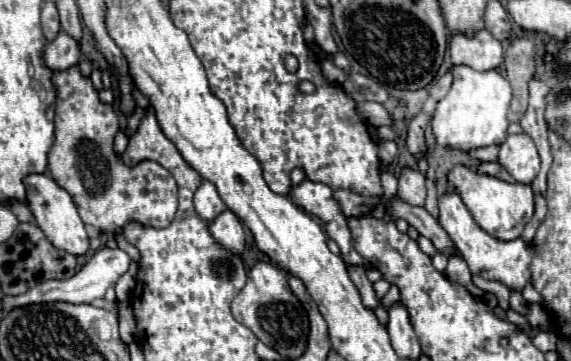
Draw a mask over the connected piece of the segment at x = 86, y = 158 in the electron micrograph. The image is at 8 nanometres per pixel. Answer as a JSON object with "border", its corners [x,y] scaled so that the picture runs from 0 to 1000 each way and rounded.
{"border":[[[137,183],[91,199],[91,227],[102,244],[102,271],[95,327],[98,393],[84,427],[84,476],[126,543],[144,615],[186,648],[217,648],[217,626],[228,615],[263,632],[298,626],[312,576],[301,482],[266,443],[249,443],[238,460],[214,449],[210,427],[200,421],[207,316],[196,288],[175,283],[161,222]]]}

